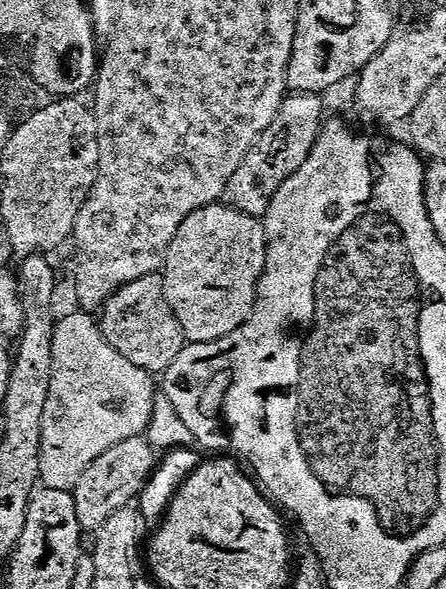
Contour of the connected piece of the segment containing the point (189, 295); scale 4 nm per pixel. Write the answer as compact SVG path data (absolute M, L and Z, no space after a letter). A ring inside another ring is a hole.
M229 203L205 205L184 219L164 258L164 284L166 302L170 304L187 342L221 341L223 337L233 334L251 316L262 274L266 272L267 248L263 222L248 213L236 212Z

